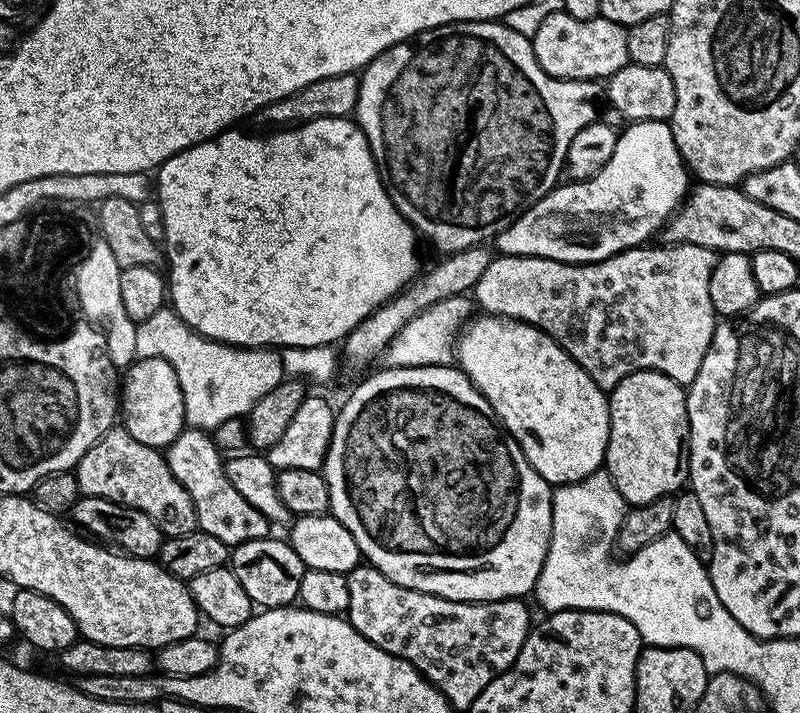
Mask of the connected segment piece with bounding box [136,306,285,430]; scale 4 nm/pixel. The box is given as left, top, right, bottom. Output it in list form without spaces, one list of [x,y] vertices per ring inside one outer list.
[[[168,306],[139,321],[136,333],[137,357],[162,358],[174,368],[185,400],[184,419],[188,428],[213,430],[227,419],[247,417],[258,398],[270,394],[270,390],[285,379],[279,351],[272,348],[233,348],[231,344],[208,340],[186,326],[180,315]]]

